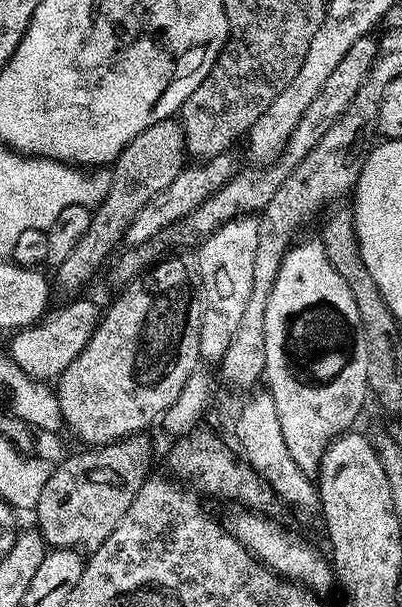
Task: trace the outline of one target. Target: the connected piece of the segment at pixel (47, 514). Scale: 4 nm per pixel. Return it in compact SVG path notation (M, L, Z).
M144 432L130 434L118 442L97 445L95 448L84 448L81 454L72 454L65 462L56 462L52 467L50 480L42 484L42 496L38 496L34 507L36 514L35 525L44 537L49 547L61 550L79 548L84 552L91 552L101 546L118 528L118 520L126 516L126 508L134 504L134 496L142 488L142 484L149 477L148 469L152 466L152 442Z

